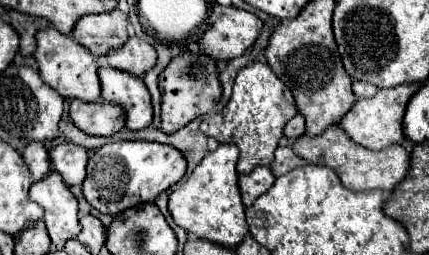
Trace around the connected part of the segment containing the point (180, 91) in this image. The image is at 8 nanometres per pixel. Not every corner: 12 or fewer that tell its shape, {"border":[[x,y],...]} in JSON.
{"border":[[183,51],[159,75],[161,129],[175,133],[221,97],[217,59]]}

